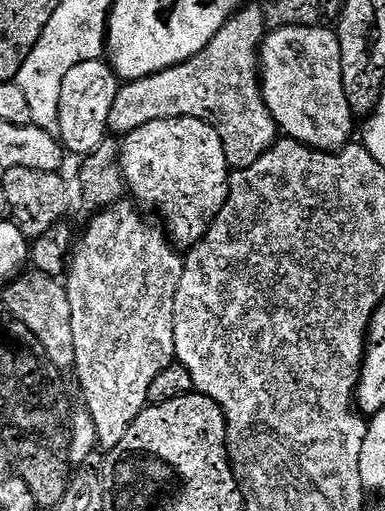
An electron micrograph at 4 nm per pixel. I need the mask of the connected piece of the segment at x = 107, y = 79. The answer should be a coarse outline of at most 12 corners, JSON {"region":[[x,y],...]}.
{"region":[[105,59],[72,66],[57,135],[86,156],[108,138],[120,81]]}

